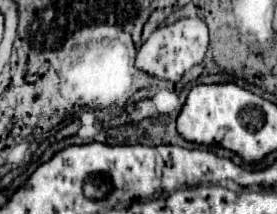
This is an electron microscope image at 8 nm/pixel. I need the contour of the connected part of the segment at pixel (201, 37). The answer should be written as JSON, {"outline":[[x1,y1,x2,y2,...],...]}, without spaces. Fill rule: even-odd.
{"outline":[[180,18,170,26,156,28,150,34,150,38,142,44,136,56,136,66,156,78,176,82,186,70,202,62,206,48,208,48,208,24,202,18]]}

